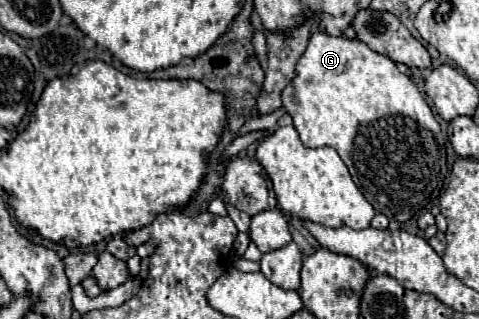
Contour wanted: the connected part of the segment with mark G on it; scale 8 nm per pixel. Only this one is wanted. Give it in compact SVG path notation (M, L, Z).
M315 31L309 39L307 51L297 63L293 81L283 89L281 101L285 111L293 117L293 125L303 145L311 149L323 145L333 147L347 165L355 185L377 213L405 223L439 197L447 175L441 127L417 85L403 75L387 55L371 51L359 39L347 39L343 35L333 37L325 31Z

